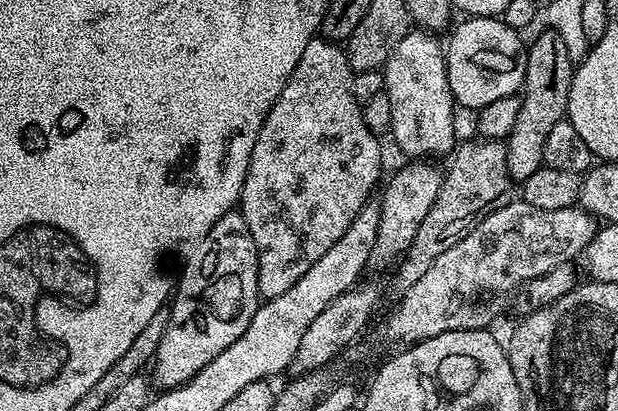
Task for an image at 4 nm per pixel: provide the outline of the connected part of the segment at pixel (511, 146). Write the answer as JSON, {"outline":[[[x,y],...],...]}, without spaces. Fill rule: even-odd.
{"outline":[[[550,30],[540,33],[526,49],[527,69],[524,70],[521,87],[521,114],[517,114],[517,122],[505,141],[509,174],[515,182],[527,180],[529,174],[544,167],[545,138],[553,131],[553,126],[567,115],[573,61],[569,58],[569,50],[565,50],[565,42],[561,42],[561,34]]]}

